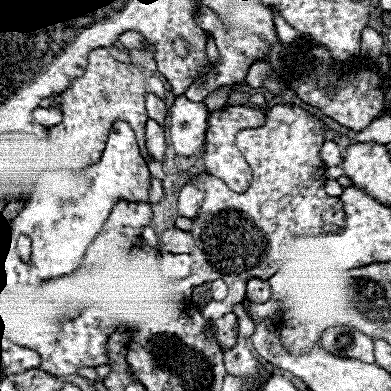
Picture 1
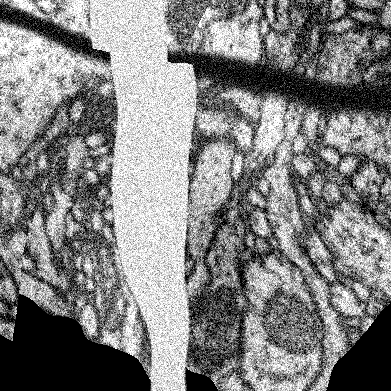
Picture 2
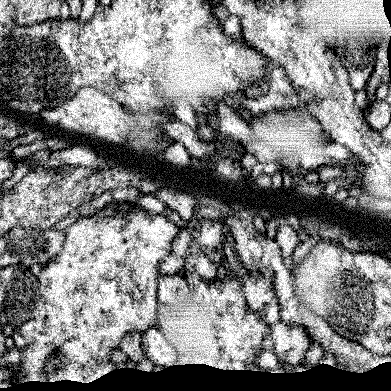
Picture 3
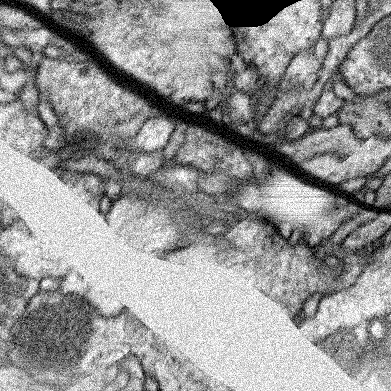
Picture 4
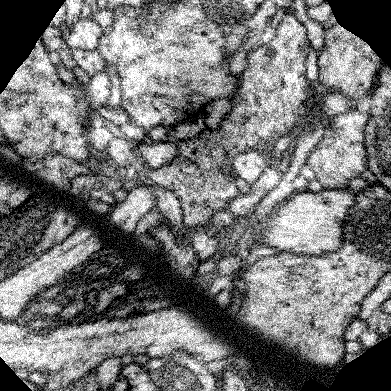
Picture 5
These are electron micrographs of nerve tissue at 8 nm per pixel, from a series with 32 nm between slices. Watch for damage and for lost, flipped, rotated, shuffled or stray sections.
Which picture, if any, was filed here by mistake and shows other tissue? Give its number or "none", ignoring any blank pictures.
1

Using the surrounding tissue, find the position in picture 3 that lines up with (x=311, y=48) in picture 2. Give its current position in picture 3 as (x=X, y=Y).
(x=49, y=161)

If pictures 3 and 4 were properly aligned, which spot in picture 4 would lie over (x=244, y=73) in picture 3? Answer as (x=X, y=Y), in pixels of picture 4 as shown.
(x=324, y=273)

